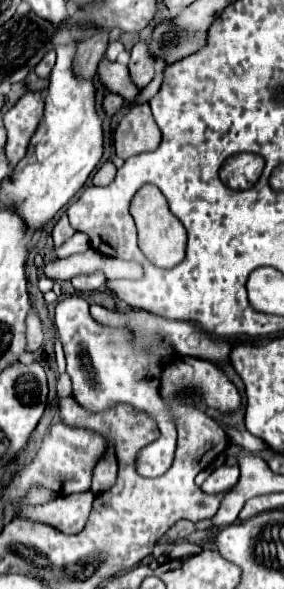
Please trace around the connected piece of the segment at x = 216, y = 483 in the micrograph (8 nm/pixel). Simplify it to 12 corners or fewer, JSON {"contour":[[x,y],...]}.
{"contour":[[217,466],[203,492],[223,492],[239,480],[239,468]]}

